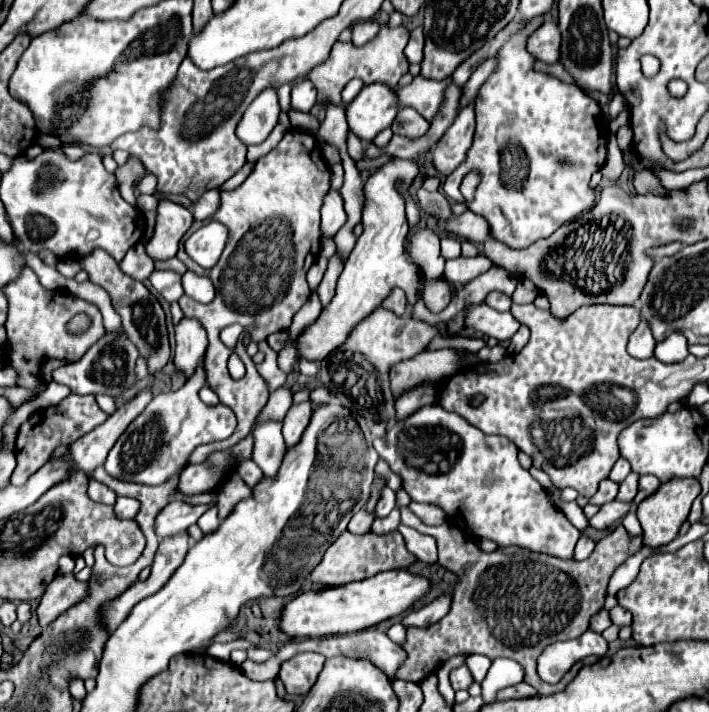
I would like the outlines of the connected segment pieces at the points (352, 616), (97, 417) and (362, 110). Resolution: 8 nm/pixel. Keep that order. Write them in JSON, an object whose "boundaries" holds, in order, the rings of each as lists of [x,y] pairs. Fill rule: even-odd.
{"boundaries":[[[[386,570],[372,578],[364,578],[352,584],[330,586],[322,590],[308,590],[290,600],[278,620],[278,628],[290,638],[314,638],[332,634],[350,634],[376,626],[392,616],[408,610],[430,588],[428,578],[416,576],[408,570]]],[[[70,394],[68,398],[64,398],[58,406],[50,406],[50,408],[42,408],[38,412],[34,412],[20,428],[18,440],[16,440],[16,460],[18,466],[12,474],[12,484],[14,486],[22,486],[28,482],[28,478],[48,462],[52,450],[60,444],[72,444],[76,438],[84,436],[86,432],[90,432],[94,426],[102,424],[108,418],[106,412],[100,410],[100,406],[96,404],[94,396],[78,396],[78,394]]],[[[374,82],[364,86],[344,110],[350,132],[364,142],[372,142],[380,130],[394,122],[398,114],[398,100],[392,88]]]]}

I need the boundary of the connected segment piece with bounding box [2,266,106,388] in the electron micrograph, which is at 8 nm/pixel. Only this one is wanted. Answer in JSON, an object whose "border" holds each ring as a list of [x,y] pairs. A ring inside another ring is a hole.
{"border":[[[28,266],[20,268],[18,280],[12,280],[12,284],[6,284],[2,292],[8,298],[8,320],[4,324],[8,330],[6,356],[8,356],[8,364],[18,368],[20,372],[20,386],[36,388],[40,384],[38,370],[40,370],[40,362],[44,354],[50,358],[78,360],[106,332],[102,324],[102,314],[94,304],[70,292],[52,292],[52,290],[40,288],[36,274]],[[78,312],[86,312],[92,318],[92,326],[84,334],[72,336],[66,332],[66,324]]]}

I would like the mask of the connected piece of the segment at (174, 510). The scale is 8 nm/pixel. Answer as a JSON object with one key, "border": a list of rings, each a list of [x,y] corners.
{"border":[[[213,494],[214,500],[208,505],[196,505],[192,506],[186,504],[186,502],[178,502],[178,500],[172,500],[168,502],[154,518],[154,530],[160,538],[166,538],[166,536],[174,536],[176,532],[184,532],[190,524],[196,524],[198,516],[215,506],[217,503],[217,494]]]}

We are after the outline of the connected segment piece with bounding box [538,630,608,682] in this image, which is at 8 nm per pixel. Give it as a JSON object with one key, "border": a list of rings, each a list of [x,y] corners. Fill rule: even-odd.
{"border":[[[586,630],[576,640],[558,641],[544,648],[538,658],[538,674],[544,682],[558,682],[572,668],[574,662],[590,654],[604,656],[606,652],[608,642],[602,638],[602,634]]]}

